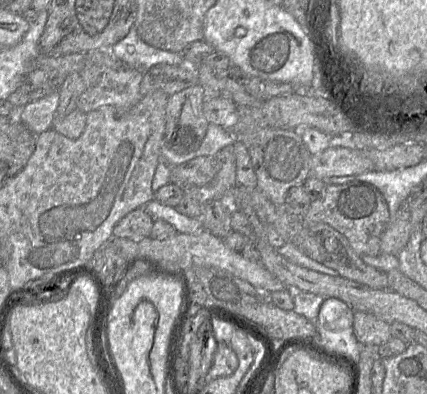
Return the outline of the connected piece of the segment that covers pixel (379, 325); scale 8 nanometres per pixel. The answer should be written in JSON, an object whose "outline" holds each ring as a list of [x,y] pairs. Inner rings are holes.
{"outline":[[[354,311],[353,331],[361,346],[378,348],[392,338],[388,323],[362,311]]]}

